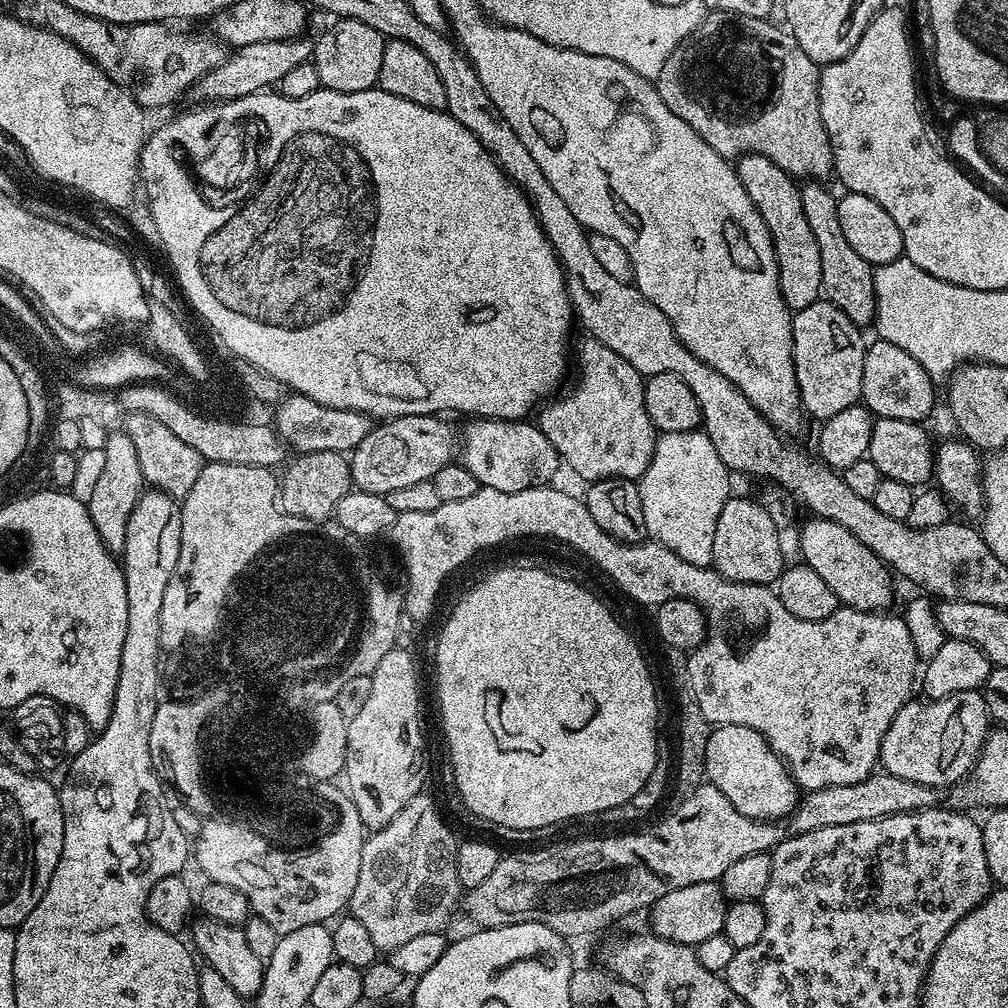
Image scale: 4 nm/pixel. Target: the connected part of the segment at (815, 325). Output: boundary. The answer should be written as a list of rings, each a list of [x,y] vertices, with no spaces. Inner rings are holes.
[[[827,298],[816,300],[810,306],[792,313],[792,357],[796,367],[796,381],[800,387],[800,402],[805,413],[808,412],[816,419],[823,422],[834,418],[846,410],[846,406],[861,403],[862,397],[862,362],[866,340],[860,337],[861,329],[838,306],[834,306]]]

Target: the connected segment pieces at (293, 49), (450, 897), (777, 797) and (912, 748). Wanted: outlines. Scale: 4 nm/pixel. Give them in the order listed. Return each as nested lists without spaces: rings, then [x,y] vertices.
[[[305,38],[295,40],[279,40],[278,42],[262,42],[254,46],[244,46],[235,49],[224,60],[222,66],[218,66],[201,78],[195,86],[195,95],[200,95],[204,102],[223,102],[237,100],[243,96],[249,96],[255,92],[263,92],[279,85],[280,79],[290,69],[309,63],[312,58],[313,41]]]
[[[427,794],[415,796],[384,828],[375,829],[362,846],[362,870],[354,886],[350,914],[366,926],[370,939],[381,953],[398,950],[417,934],[434,934],[447,929],[452,911],[462,900],[462,889],[456,869],[457,837],[452,837],[446,821],[440,817],[436,804]]]
[[[722,724],[713,727],[710,738],[706,742],[706,762],[704,763],[704,775],[707,783],[713,784],[726,798],[730,798],[730,806],[738,810],[738,814],[746,814],[751,820],[783,821],[792,815],[792,809],[796,807],[798,789],[796,781],[788,772],[780,756],[758,734],[758,730],[750,730],[750,726],[738,726],[737,724]]]
[[[979,691],[959,692],[937,700],[925,699],[924,704],[909,702],[898,712],[886,738],[882,738],[879,767],[887,775],[906,778],[911,784],[923,784],[925,788],[949,789],[959,784],[971,772],[984,740],[990,731],[990,717],[983,695]]]

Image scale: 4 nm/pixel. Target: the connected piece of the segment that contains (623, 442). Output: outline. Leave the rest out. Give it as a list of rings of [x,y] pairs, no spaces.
[[[584,338],[577,348],[575,345],[574,376],[575,372],[576,385],[565,396],[557,395],[539,409],[541,412],[538,427],[542,430],[542,434],[546,434],[546,438],[550,438],[561,461],[567,467],[569,464],[584,479],[584,482],[639,481],[640,477],[646,474],[646,470],[654,458],[658,439],[656,427],[650,422],[650,414],[646,414],[645,377],[641,376],[638,370],[634,370],[634,366],[630,366],[630,362],[626,362],[626,358],[618,358],[618,354],[614,354],[614,350],[610,350],[610,346],[591,338]]]

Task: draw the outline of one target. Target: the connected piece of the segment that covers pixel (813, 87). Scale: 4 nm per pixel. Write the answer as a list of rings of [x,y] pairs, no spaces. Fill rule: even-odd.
[[[717,11],[715,14],[709,14],[704,17],[704,23],[698,29],[698,37],[689,39],[687,42],[678,45],[674,50],[674,54],[670,54],[670,58],[666,58],[666,66],[662,66],[662,70],[656,75],[654,81],[658,94],[662,94],[662,102],[666,102],[666,106],[670,106],[670,110],[674,110],[674,114],[678,114],[678,118],[682,118],[682,122],[686,122],[697,132],[701,138],[708,143],[711,148],[718,150],[718,154],[722,154],[728,161],[735,161],[741,156],[749,156],[749,154],[758,154],[765,156],[774,162],[774,166],[778,166],[782,170],[786,170],[789,176],[793,178],[801,178],[808,182],[820,182],[825,178],[831,177],[834,169],[832,167],[832,147],[830,146],[830,138],[826,126],[822,122],[822,110],[820,109],[820,69],[821,65],[814,63],[801,48],[784,44],[763,44],[760,40],[752,40],[748,44],[748,64],[743,64],[742,61],[732,61],[732,56],[728,52],[724,52],[720,56],[720,65],[716,65],[716,56],[704,44],[740,44],[744,40],[744,36],[740,33],[737,17],[729,15],[727,12]]]

